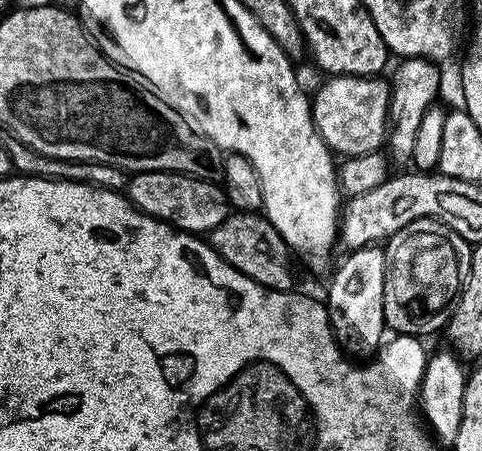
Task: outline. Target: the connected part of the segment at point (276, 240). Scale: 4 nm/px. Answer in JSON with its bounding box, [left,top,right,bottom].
[207,212,293,291]

